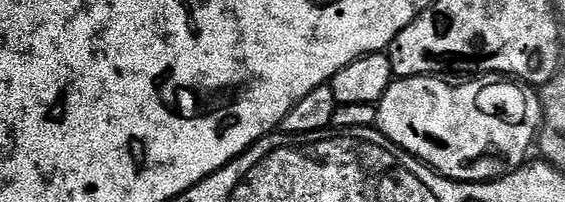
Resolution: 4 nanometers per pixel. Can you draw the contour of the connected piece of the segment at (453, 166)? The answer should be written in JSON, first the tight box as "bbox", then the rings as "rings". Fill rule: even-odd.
{"bbox":[376,76,541,182],"rings":[[[422,76],[419,78],[399,78],[387,88],[387,92],[381,97],[381,101],[376,103],[377,121],[376,129],[381,130],[399,148],[403,148],[411,156],[415,156],[421,162],[426,162],[432,170],[442,174],[445,178],[454,178],[456,182],[491,182],[494,178],[501,178],[504,174],[510,174],[512,170],[517,170],[526,165],[530,157],[529,149],[533,150],[538,141],[538,131],[541,129],[541,100],[536,93],[524,94],[520,90],[518,83],[513,80],[489,80],[486,86],[480,86],[480,81],[465,80],[462,86],[448,86],[446,79],[441,76]]]}

